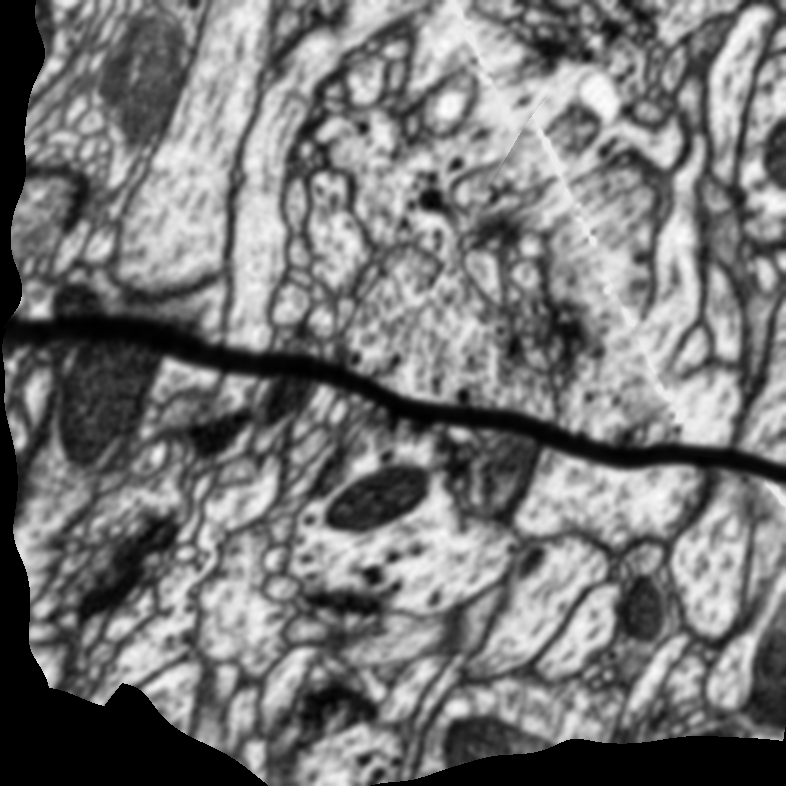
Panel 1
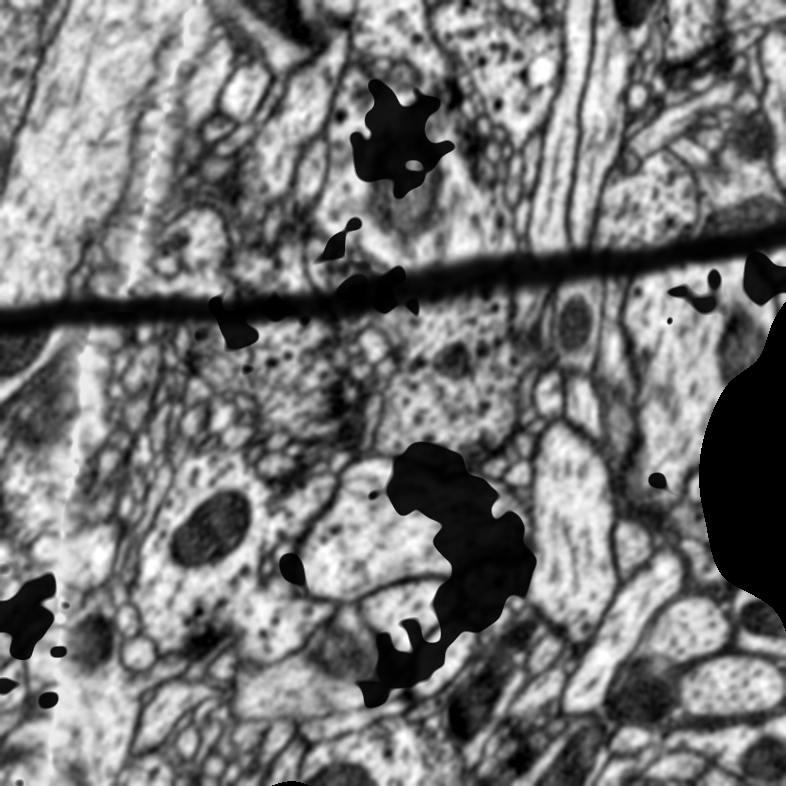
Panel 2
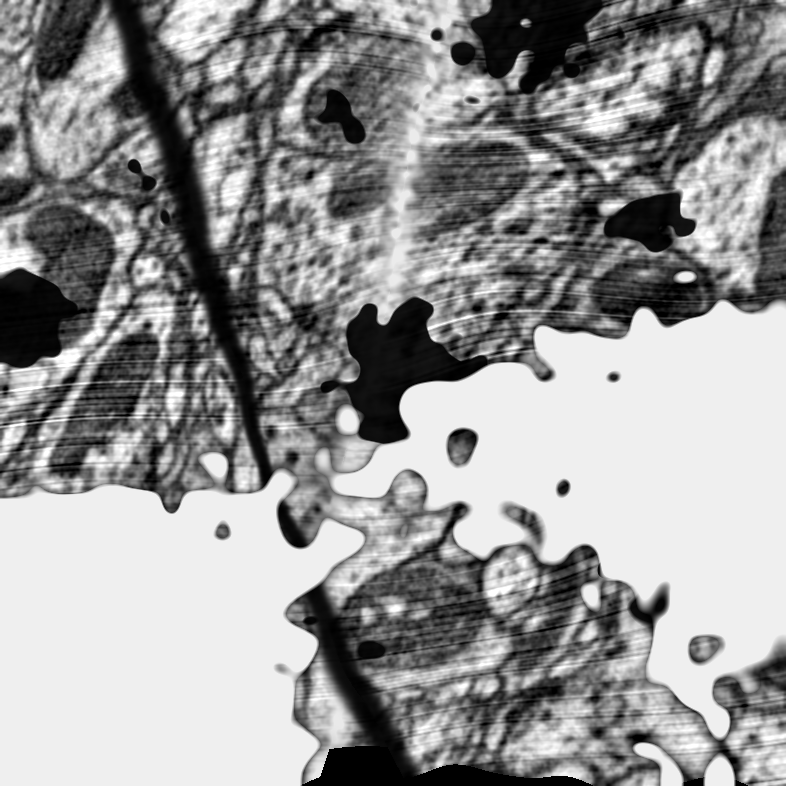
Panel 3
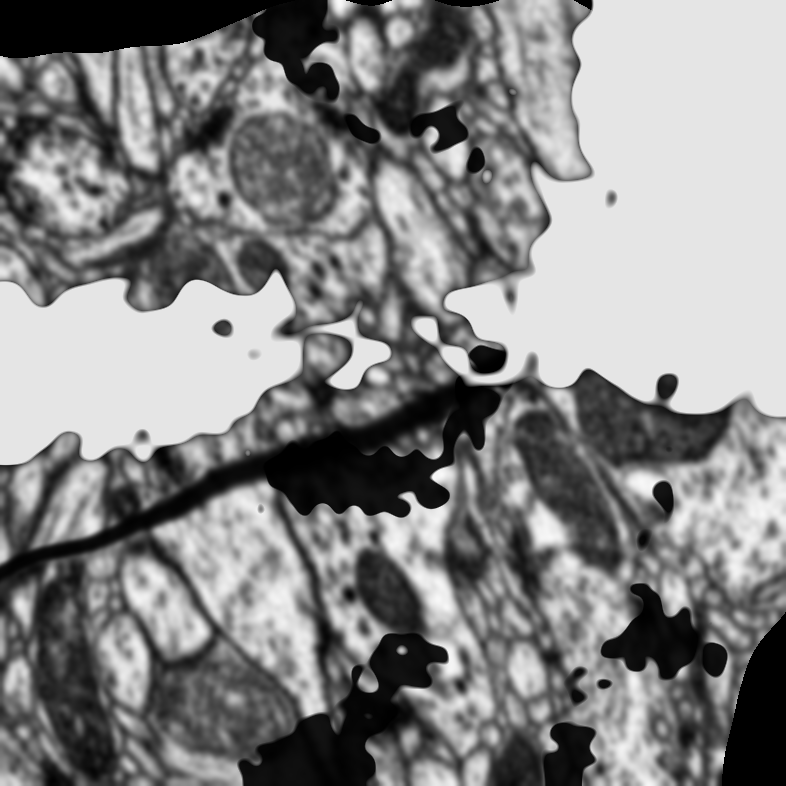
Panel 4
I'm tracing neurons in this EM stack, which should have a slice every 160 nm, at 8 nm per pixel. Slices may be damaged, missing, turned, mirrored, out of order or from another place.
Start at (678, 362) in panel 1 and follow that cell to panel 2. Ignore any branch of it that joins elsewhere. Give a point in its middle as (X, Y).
(549, 399)

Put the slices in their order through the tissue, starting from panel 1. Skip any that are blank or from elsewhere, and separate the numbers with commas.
1, 2, 4, 3

